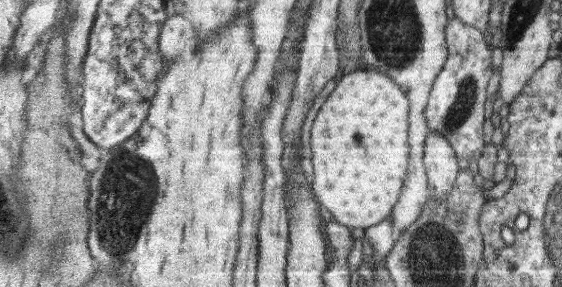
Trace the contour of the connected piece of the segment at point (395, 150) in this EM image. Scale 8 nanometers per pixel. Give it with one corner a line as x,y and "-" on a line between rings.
365,66
343,76
318,113
312,127
314,191
339,222
352,228
370,227
394,215
411,173
412,99
390,75

